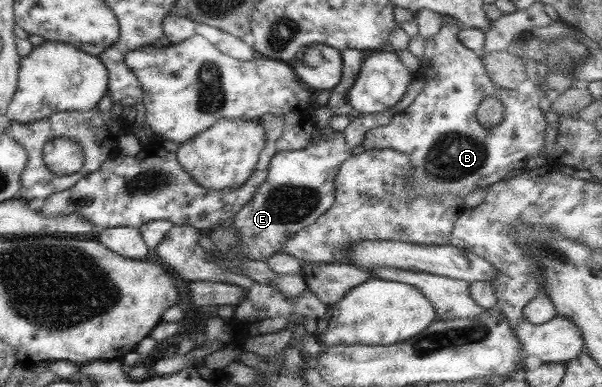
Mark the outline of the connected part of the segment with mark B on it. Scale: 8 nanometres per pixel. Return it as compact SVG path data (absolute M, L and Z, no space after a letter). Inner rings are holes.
M442 16L446 18L446 23L434 37L425 40L424 55L421 58L422 67L420 66L419 75L414 75L414 79L422 77L425 82L421 92L411 105L396 112L396 116L388 122L388 125L376 126L366 132L365 141L362 141L360 147L361 150L394 149L408 154L412 164L410 167L412 189L408 191L411 200L433 202L437 201L438 196L444 192L460 194L464 198L477 187L489 186L525 170L545 151L544 134L548 113L544 113L528 94L519 89L508 90L496 87L489 78L481 56L460 43L458 32L463 28L461 24L454 17ZM490 95L495 95L502 102L505 111L503 120L498 125L484 127L476 117L476 109L480 102Z

